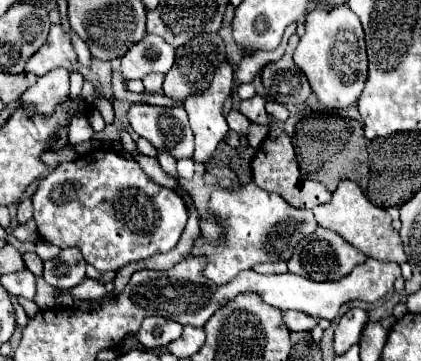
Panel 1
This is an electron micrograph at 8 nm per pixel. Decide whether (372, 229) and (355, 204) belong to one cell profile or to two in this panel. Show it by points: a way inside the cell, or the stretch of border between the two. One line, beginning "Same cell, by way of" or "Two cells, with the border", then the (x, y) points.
Same cell, by way of (368, 217)

